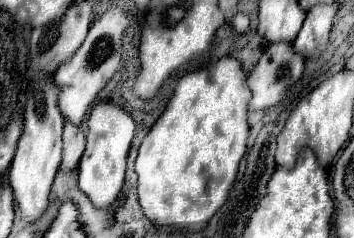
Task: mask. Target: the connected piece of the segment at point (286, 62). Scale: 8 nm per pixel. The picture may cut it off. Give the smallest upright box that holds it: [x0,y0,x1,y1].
[247,44,305,110]

